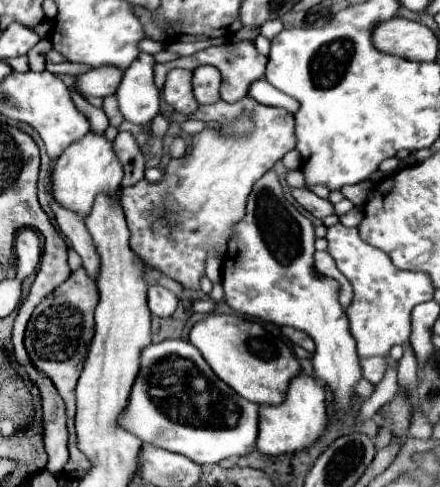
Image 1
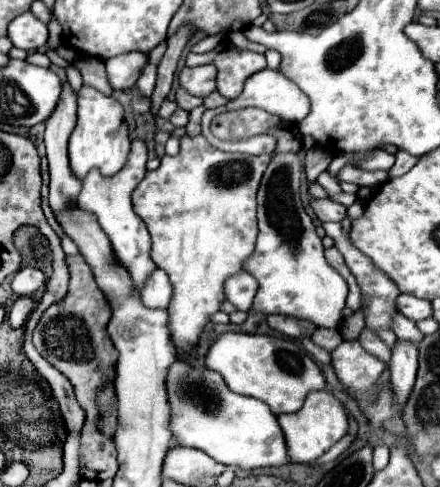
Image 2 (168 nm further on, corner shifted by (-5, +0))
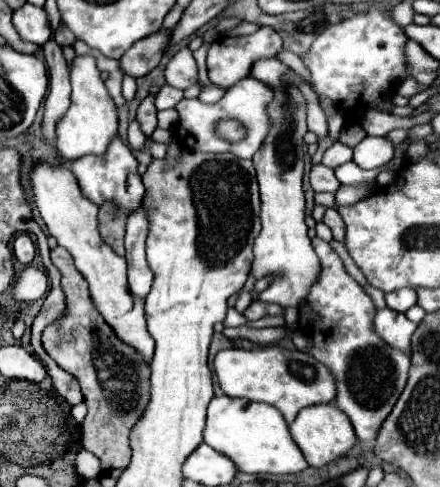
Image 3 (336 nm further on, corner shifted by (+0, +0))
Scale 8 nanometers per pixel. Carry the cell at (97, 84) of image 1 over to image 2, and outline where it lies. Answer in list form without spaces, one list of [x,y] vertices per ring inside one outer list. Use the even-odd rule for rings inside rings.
[[[128,52],[106,60],[106,72],[112,88],[114,90],[132,88],[146,64],[148,64],[148,54],[142,52]]]

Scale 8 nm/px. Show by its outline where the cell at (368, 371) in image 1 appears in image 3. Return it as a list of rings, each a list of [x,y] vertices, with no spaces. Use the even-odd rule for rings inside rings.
[[[313,238],[313,248],[321,260],[321,276],[309,294],[309,304],[319,314],[319,322],[311,332],[311,354],[333,374],[337,384],[335,402],[349,416],[357,438],[371,444],[377,438],[381,422],[385,422],[405,388],[411,356],[387,346],[371,330],[375,306],[369,294],[365,294],[365,290],[347,274],[343,260],[331,244]]]

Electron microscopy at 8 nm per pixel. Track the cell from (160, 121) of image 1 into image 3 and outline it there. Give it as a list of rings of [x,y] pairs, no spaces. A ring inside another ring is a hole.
[[[165,84],[165,86],[157,92],[157,96],[155,96],[155,108],[157,108],[157,110],[175,108],[177,102],[181,102],[181,98],[183,98],[183,92],[181,92],[181,90]]]

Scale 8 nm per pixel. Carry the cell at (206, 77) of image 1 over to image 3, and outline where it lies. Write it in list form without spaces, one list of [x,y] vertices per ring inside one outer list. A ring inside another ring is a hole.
[[[181,48],[167,64],[165,68],[165,78],[167,84],[179,90],[187,90],[189,86],[199,82],[199,74],[197,74],[197,64],[195,58],[191,54],[189,48]]]

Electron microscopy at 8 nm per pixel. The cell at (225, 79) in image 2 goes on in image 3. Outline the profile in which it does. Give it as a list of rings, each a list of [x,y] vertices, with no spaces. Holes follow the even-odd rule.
[[[259,28],[251,36],[237,36],[237,38],[223,36],[223,38],[215,40],[207,52],[207,70],[209,70],[211,83],[227,90],[233,84],[237,84],[239,80],[249,76],[253,62],[257,62],[261,58],[273,58],[279,50],[281,50],[281,36],[273,28]]]

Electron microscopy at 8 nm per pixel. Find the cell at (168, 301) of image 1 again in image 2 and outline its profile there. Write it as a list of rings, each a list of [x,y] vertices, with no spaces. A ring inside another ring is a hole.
[[[156,268],[144,282],[144,286],[140,288],[140,298],[146,306],[152,308],[166,308],[170,302],[170,294],[172,294],[172,286],[168,282],[166,272],[162,272],[160,268]]]

